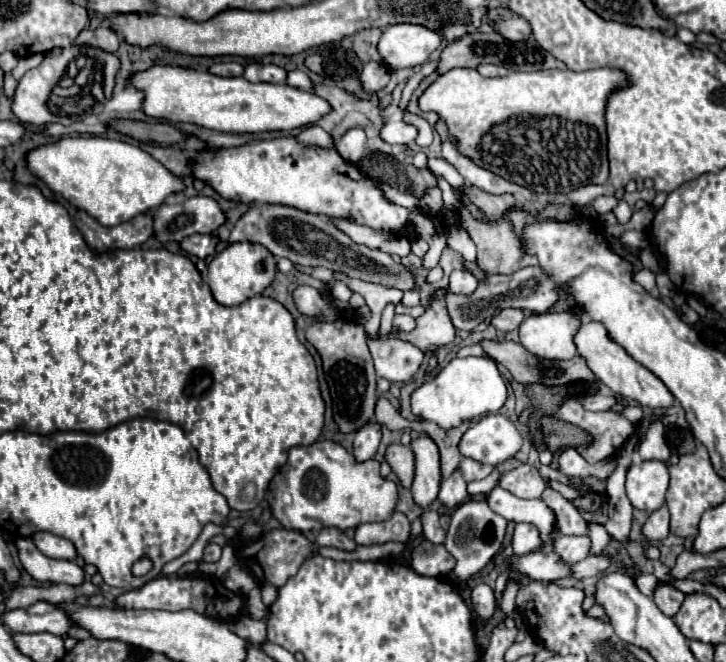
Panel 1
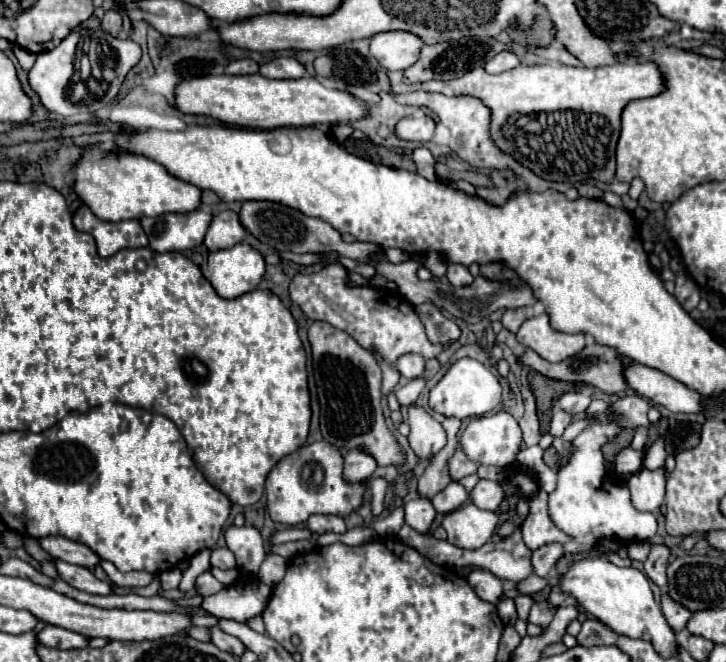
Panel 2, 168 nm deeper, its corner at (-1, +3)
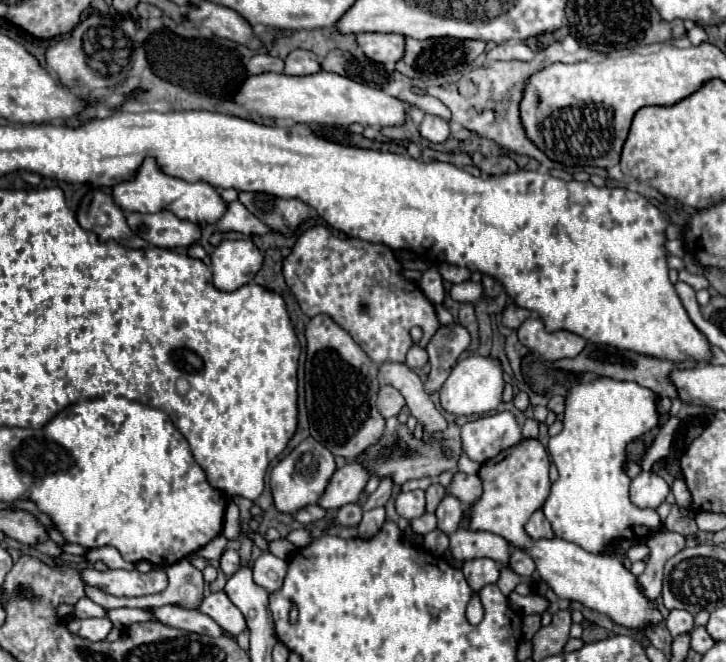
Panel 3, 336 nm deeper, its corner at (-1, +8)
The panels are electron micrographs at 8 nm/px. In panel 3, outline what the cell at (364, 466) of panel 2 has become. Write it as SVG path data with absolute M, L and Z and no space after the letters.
M349 461L335 471L325 495L319 499L319 505L329 511L353 503L359 499L367 481L369 481L367 467L361 461Z

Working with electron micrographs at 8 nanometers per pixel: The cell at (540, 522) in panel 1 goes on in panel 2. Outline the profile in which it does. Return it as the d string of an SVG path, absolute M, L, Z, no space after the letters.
M479 480L475 484L475 488L469 492L469 498L475 506L479 506L481 510L491 510L495 512L503 498L505 498L505 492L501 488L499 482L491 482L491 480Z

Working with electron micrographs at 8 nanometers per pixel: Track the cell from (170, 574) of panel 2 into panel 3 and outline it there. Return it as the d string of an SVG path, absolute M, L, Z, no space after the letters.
M93 567L79 569L79 577L85 585L97 587L109 595L115 597L139 597L139 595L151 595L165 591L167 575L161 569L139 573L139 571L125 571L125 569L107 569L97 571Z

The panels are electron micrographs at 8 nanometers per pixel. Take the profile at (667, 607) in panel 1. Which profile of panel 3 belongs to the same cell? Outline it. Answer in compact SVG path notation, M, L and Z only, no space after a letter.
M673 609L673 611L669 613L665 625L667 625L667 629L671 631L671 635L677 637L677 635L681 635L681 633L691 631L691 627L693 627L693 615L687 613L687 611Z

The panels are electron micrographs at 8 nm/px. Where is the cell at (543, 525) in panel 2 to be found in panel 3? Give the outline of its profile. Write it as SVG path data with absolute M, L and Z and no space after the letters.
M535 511L527 525L525 525L525 533L531 537L531 539L555 539L555 533L551 529L551 523L545 519L543 511Z

